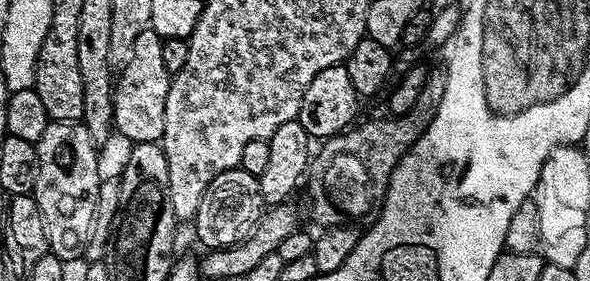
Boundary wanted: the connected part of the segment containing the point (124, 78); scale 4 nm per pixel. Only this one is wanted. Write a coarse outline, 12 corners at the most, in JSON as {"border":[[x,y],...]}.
{"border":[[149,27],[114,85],[114,129],[128,143],[164,136],[170,75]]}

